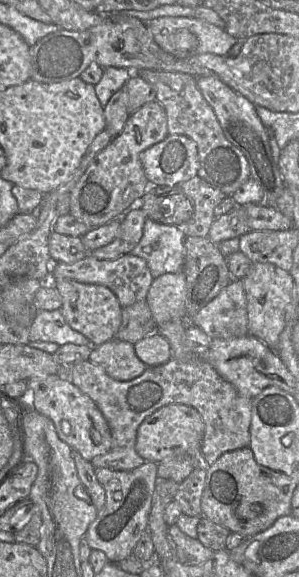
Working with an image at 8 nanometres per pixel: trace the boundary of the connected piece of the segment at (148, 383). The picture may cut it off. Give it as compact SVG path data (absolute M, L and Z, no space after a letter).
M172 357L162 365L147 367L142 375L129 381L113 379L90 360L79 361L66 369L71 382L95 402L111 431L110 450L91 460L95 468L129 471L141 466L145 460L136 451L138 428L145 418L169 404L189 405L201 414L205 423L202 453L208 465L226 452L250 445L252 399L240 395L203 358L182 362Z

